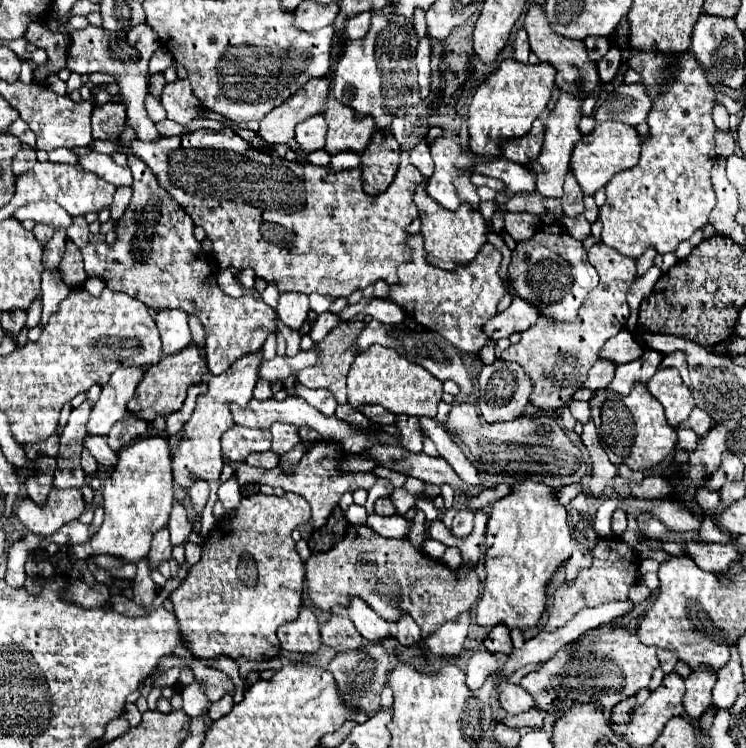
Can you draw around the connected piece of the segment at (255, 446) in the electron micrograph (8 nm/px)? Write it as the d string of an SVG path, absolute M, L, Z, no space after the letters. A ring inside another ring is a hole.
M233 426L221 436L221 452L229 462L245 462L251 452L271 450L271 430Z

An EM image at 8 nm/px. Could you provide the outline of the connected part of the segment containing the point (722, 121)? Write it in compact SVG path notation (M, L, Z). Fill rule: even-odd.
M723 104L713 106L711 116L713 116L713 122L715 122L715 126L717 126L719 130L723 130L723 132L729 130L729 114L727 114L727 110L725 110Z

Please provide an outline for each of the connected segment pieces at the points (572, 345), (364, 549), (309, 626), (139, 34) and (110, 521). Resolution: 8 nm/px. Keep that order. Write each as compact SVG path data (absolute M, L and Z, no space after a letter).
M601 242L589 250L589 262L599 274L599 286L585 298L577 318L567 324L553 322L551 318L539 318L535 326L521 334L519 344L513 344L501 354L503 362L517 362L519 366L523 366L525 374L533 382L533 394L529 402L543 412L565 408L571 402L575 390L579 390L583 380L587 378L589 368L597 362L601 346L609 338L613 338L629 318L625 296L631 282L635 280L635 258L621 256Z
M349 526L347 536L333 550L305 560L305 584L321 612L345 610L351 598L361 598L387 622L399 622L401 614L409 614L425 634L467 612L481 588L477 572L461 578L459 570L431 560L407 538L383 538L369 526Z
M301 608L299 618L281 626L277 636L281 640L281 648L293 654L315 654L321 646L319 622L309 608Z
M139 24L139 26L135 26L131 30L123 30L123 32L107 32L103 28L87 26L83 30L73 30L67 36L71 42L69 42L69 50L67 50L65 68L69 72L77 72L77 74L105 72L105 74L117 76L121 96L125 98L129 122L131 122L131 126L135 126L135 136L141 142L157 142L159 134L155 130L155 124L149 120L149 116L145 112L145 104L143 104L143 100L149 92L147 90L149 58L161 44L155 30L151 30L151 26L147 26L147 24Z
M141 438L119 452L119 462L103 486L105 520L101 530L85 544L73 546L79 560L85 556L109 554L123 562L139 562L149 554L151 540L157 530L169 522L173 506L173 476L171 476L171 450L165 438Z

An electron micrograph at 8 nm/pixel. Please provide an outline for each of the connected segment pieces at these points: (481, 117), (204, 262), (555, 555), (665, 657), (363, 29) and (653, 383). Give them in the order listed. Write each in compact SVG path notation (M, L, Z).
M503 60L497 72L477 88L469 108L469 148L475 150L477 160L501 158L503 154L487 154L487 148L499 148L503 140L521 138L531 130L533 120L545 110L551 90L555 86L555 68L551 64L521 64L517 60Z
M127 156L127 158L129 158L129 168L133 172L133 180L135 180L133 182L133 198L131 198L123 218L115 226L117 242L113 246L109 246L109 244L99 246L99 244L89 242L87 246L81 248L83 262L85 262L85 274L87 274L87 278L99 276L109 290L125 292L131 298L143 302L147 308L153 308L157 312L179 308L179 310L185 310L187 314L197 316L207 334L207 346L205 346L207 366L209 366L211 374L223 374L235 360L239 360L239 356L259 352L263 348L265 338L277 330L277 326L275 326L277 314L263 300L257 300L251 294L245 294L241 298L231 298L217 286L215 260L211 254L205 254L205 250L201 248L201 242L195 240L195 236L193 236L195 224L191 222L191 216L171 198L171 194L167 194L167 190L163 190L157 184L157 178L149 170L147 164L143 164L135 156Z
M523 480L513 486L513 494L497 500L487 522L485 544L485 584L477 604L475 622L483 628L505 624L521 632L537 628L545 612L547 582L557 568L571 558L573 540L567 526L567 512L555 502L553 488Z
M659 650L659 662L661 662L661 670L665 674L671 674L675 670L677 656L671 656L671 652L667 652L667 650Z
M357 14L353 18L347 20L347 38L351 40L359 40L359 38L365 38L367 36L367 30L371 28L371 16L373 14Z
M675 368L657 370L655 376L647 382L647 390L651 392L653 398L661 402L661 406L665 408L667 424L673 428L683 424L689 418L691 410L695 408L691 390L683 384Z

